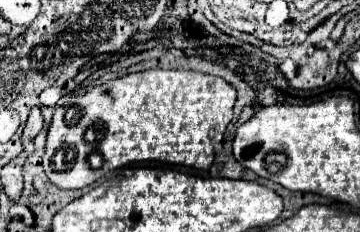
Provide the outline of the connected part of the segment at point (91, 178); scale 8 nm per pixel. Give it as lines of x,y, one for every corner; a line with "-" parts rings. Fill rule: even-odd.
144,70
134,72
116,80
108,80
84,96
78,96
72,104
56,106
52,124
48,130
46,152
42,156
42,166
48,180
64,190
84,188
94,184
98,178
126,166
130,162
168,162
168,164
184,164
198,170
208,170
214,162
214,146
222,142
226,126
232,120
232,108
236,102
236,90
222,78
188,72
188,70
-
100,154
102,166
92,168
90,156

